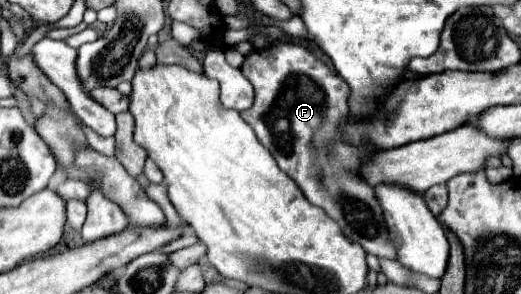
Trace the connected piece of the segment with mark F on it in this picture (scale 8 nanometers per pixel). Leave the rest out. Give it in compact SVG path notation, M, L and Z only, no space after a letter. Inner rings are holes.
M280 41L268 53L270 55L254 51L252 55L244 57L244 63L240 67L242 75L254 85L256 91L256 101L250 109L240 113L242 119L254 129L258 141L272 153L280 169L298 183L306 199L312 205L322 207L342 227L348 239L360 243L366 249L366 253L372 253L378 259L396 259L396 249L388 239L388 227L384 223L384 215L380 211L376 193L356 175L360 149L352 145L348 147L340 139L338 123L340 119L348 117L348 95L350 95L348 83L344 83L344 79L340 79L326 63L316 59L302 45Z

